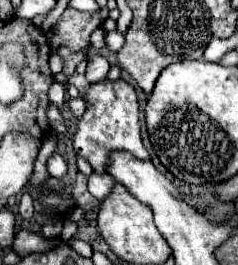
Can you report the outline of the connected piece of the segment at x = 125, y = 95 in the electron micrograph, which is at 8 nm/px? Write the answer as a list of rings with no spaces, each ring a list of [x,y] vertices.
[[[106,79],[102,83],[90,85],[84,99],[88,103],[88,109],[78,121],[78,131],[74,135],[74,151],[78,157],[86,159],[92,165],[94,173],[100,173],[100,175],[106,173],[110,155],[114,151],[130,151],[136,159],[142,159],[142,161],[150,159],[140,135],[140,109],[138,109],[138,99],[132,85],[128,85],[122,79],[114,83]]]

